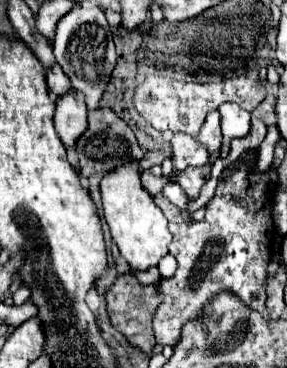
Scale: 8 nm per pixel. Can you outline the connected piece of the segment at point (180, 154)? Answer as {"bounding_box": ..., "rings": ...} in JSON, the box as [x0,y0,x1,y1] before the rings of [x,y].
{"bounding_box":[171,133,207,171],"rings":[[[175,133],[171,139],[171,161],[177,171],[187,169],[189,165],[205,165],[207,149],[199,147],[191,135]]]}

